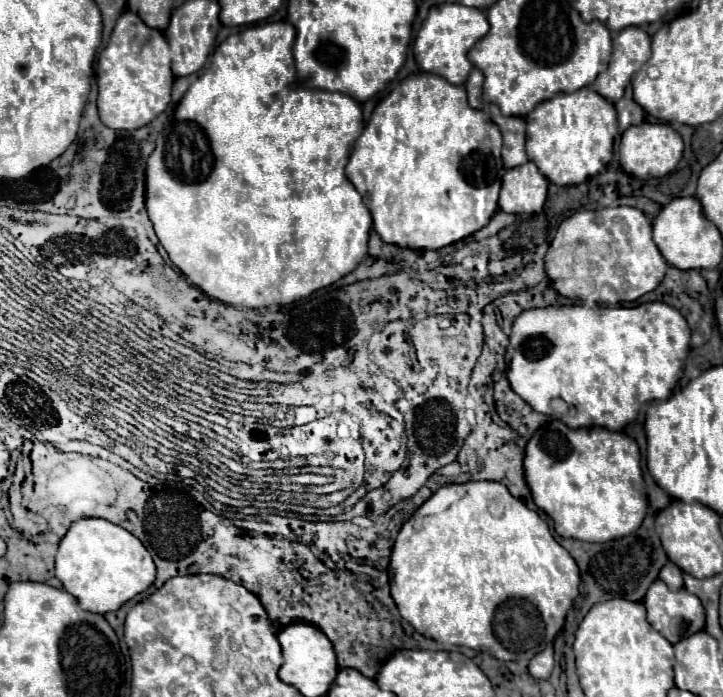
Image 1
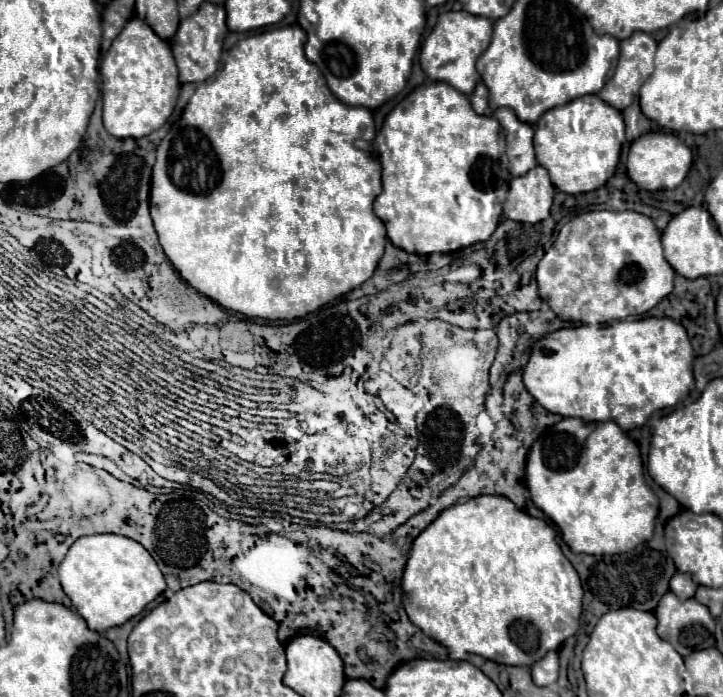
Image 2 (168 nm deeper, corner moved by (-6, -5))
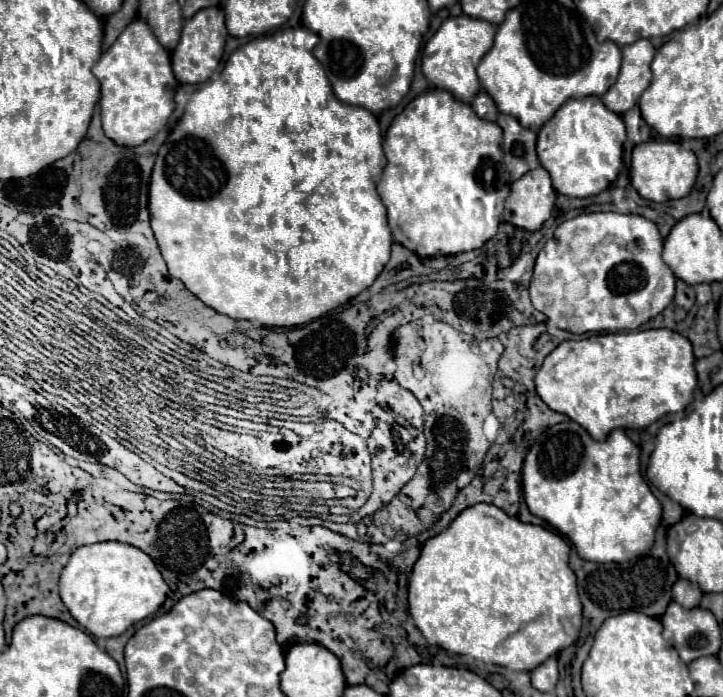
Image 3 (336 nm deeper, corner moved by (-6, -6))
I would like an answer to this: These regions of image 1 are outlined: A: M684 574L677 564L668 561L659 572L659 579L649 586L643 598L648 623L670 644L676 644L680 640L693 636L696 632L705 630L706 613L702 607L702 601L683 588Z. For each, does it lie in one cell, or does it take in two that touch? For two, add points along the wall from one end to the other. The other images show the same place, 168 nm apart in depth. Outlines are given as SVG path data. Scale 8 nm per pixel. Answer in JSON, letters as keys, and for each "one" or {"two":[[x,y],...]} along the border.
{"A":{"two":[[659,579],[673,590],[682,588]]}}

